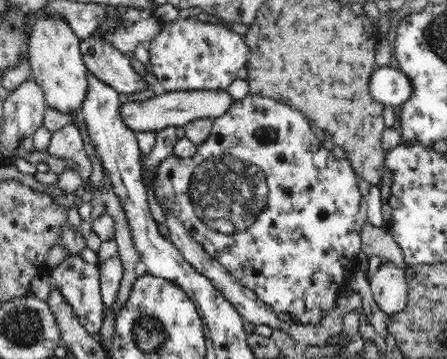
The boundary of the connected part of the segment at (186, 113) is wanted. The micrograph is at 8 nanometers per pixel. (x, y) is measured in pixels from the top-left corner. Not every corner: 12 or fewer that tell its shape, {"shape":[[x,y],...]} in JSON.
{"shape":[[227,89],[181,90],[120,104],[132,132],[224,114]]}

